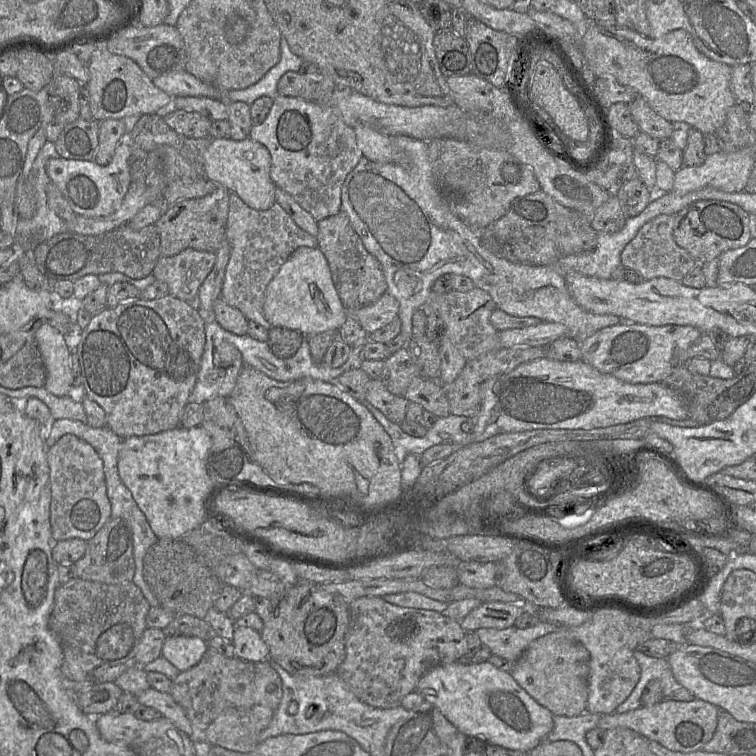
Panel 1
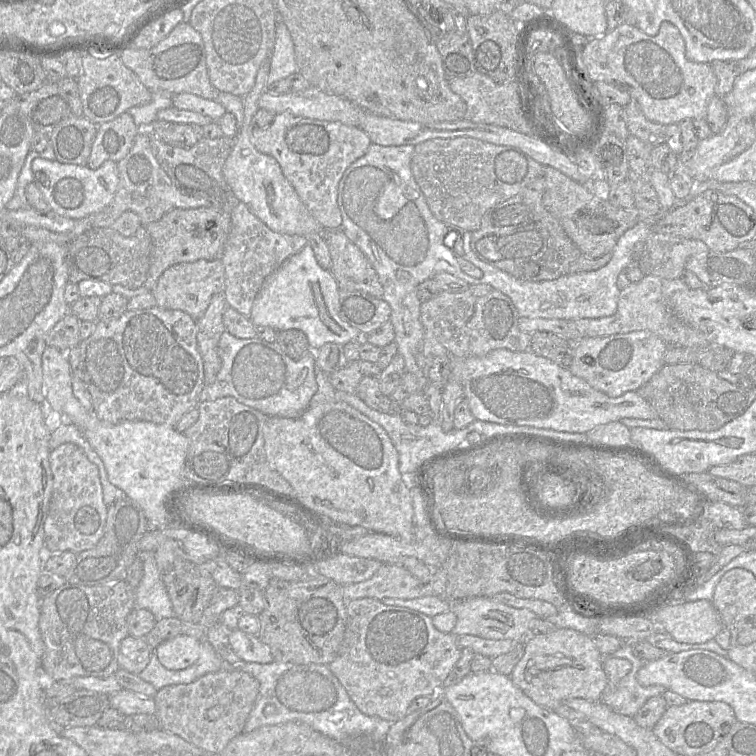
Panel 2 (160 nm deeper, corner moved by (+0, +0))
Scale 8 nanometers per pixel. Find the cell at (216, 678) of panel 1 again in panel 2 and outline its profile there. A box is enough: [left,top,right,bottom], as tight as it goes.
[154,670,259,754]

